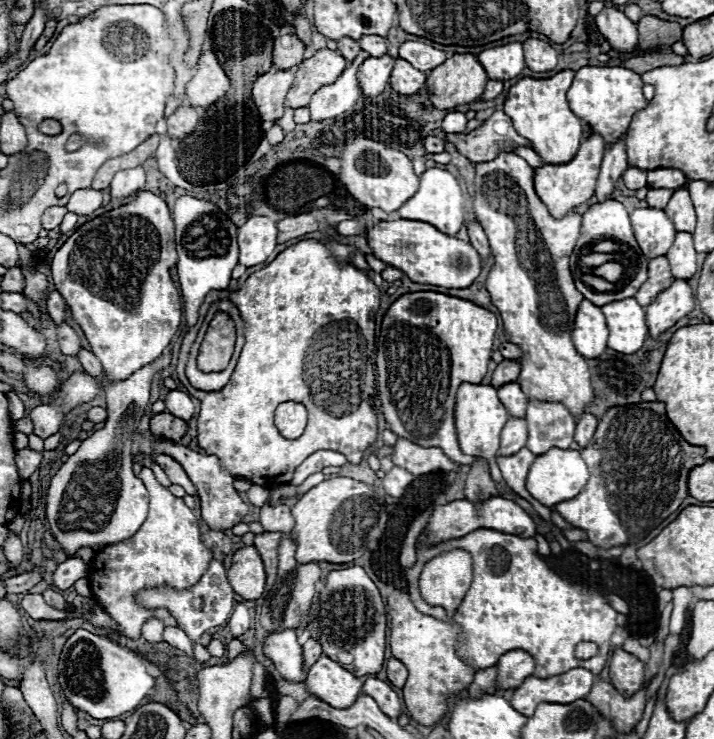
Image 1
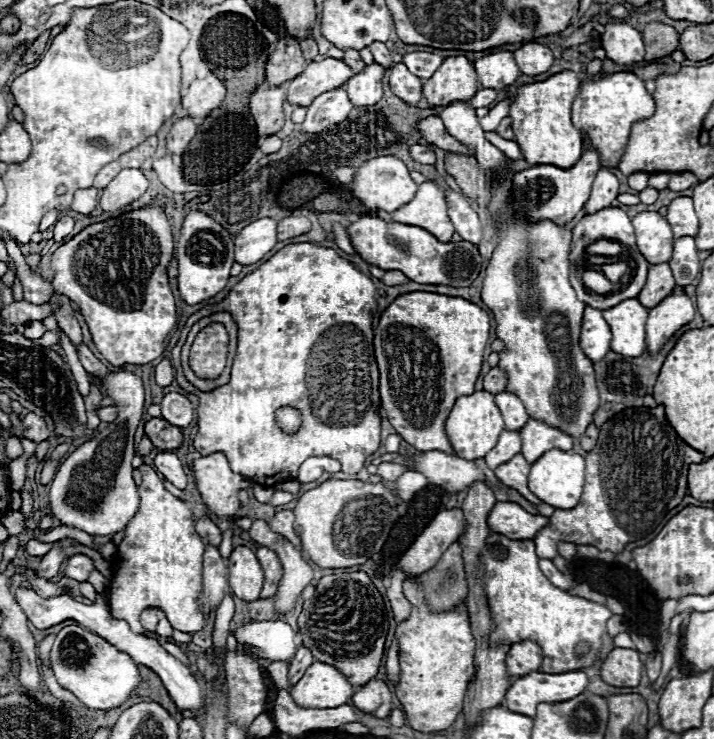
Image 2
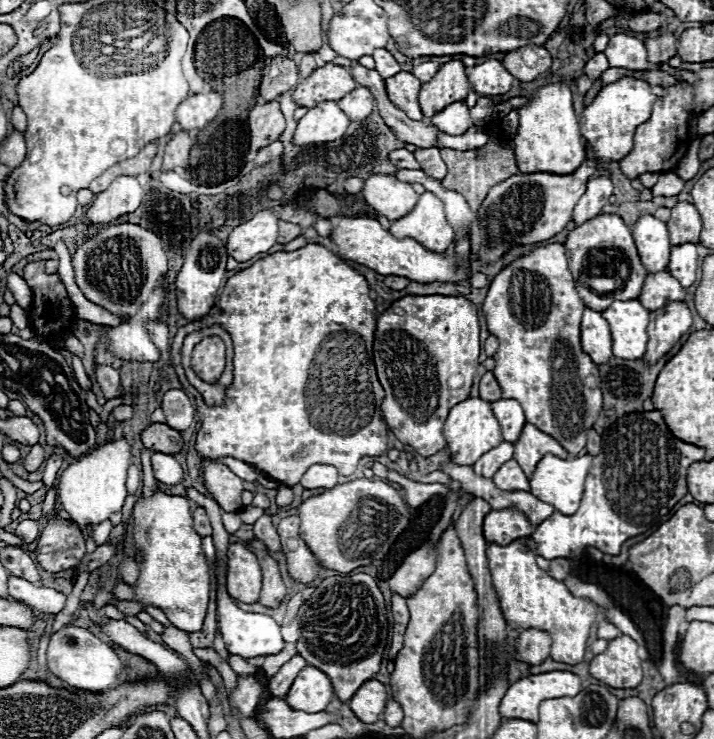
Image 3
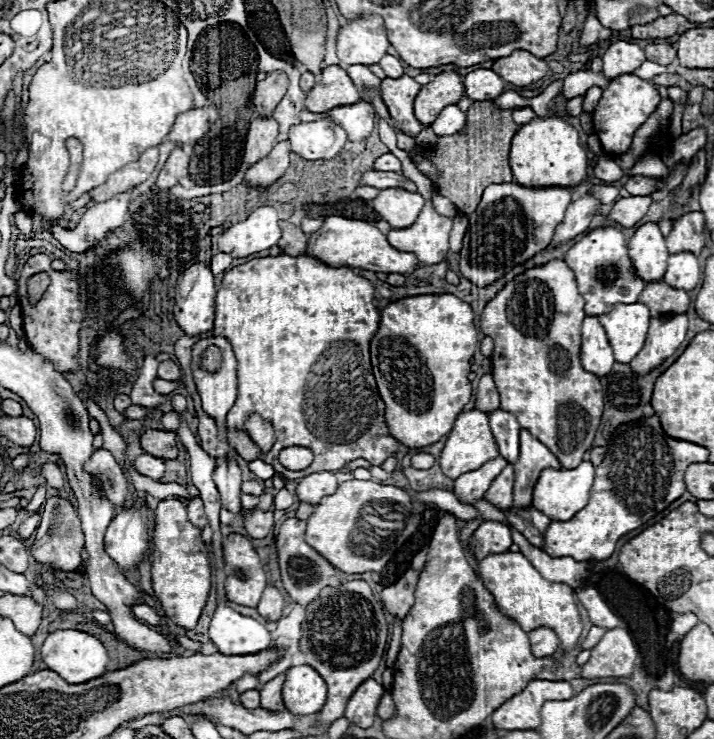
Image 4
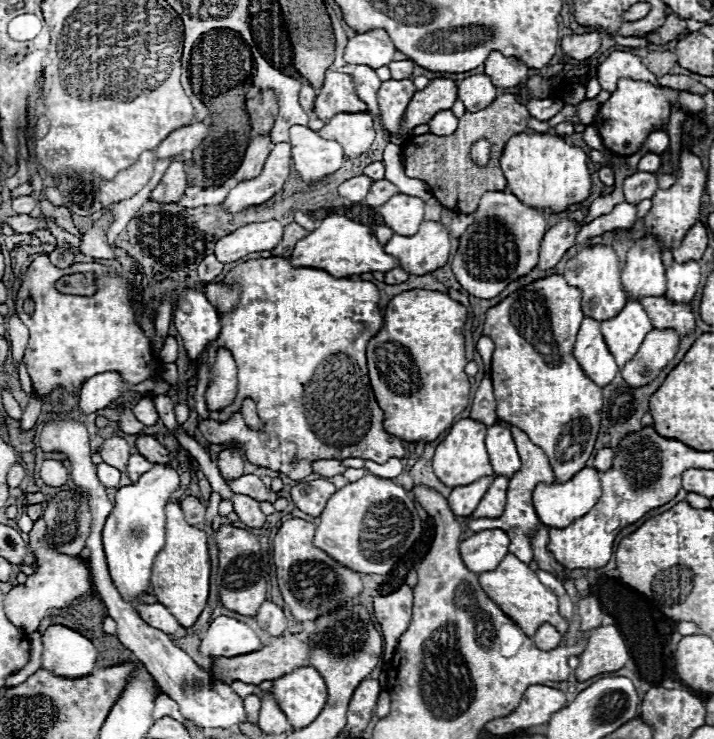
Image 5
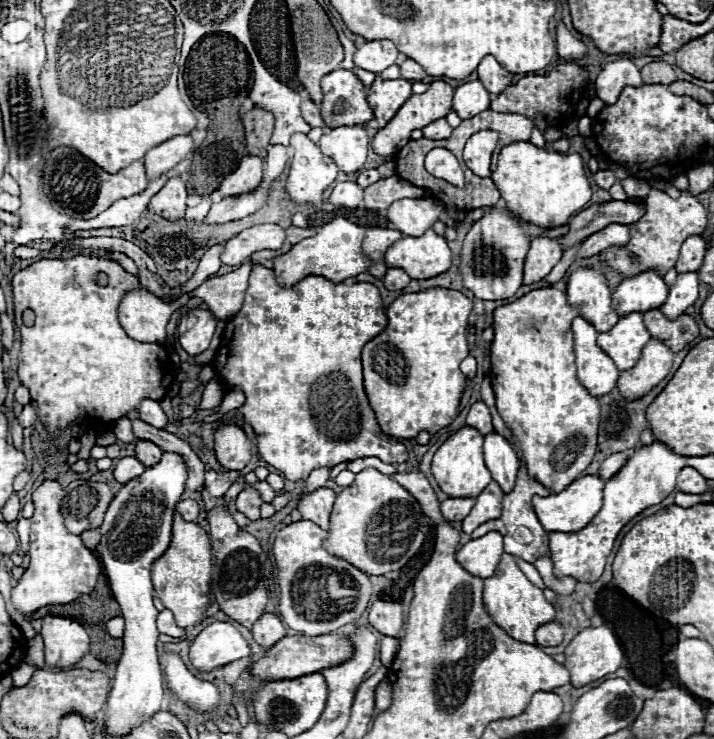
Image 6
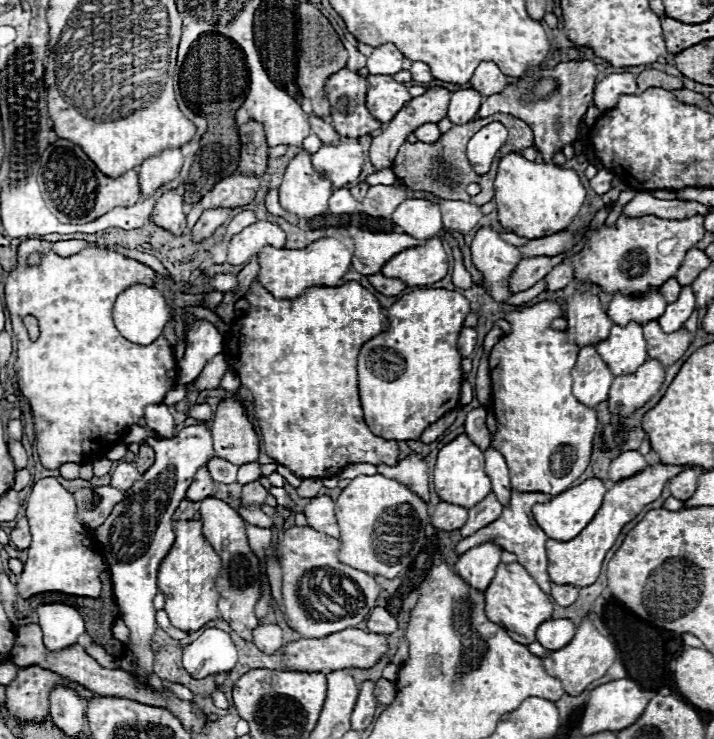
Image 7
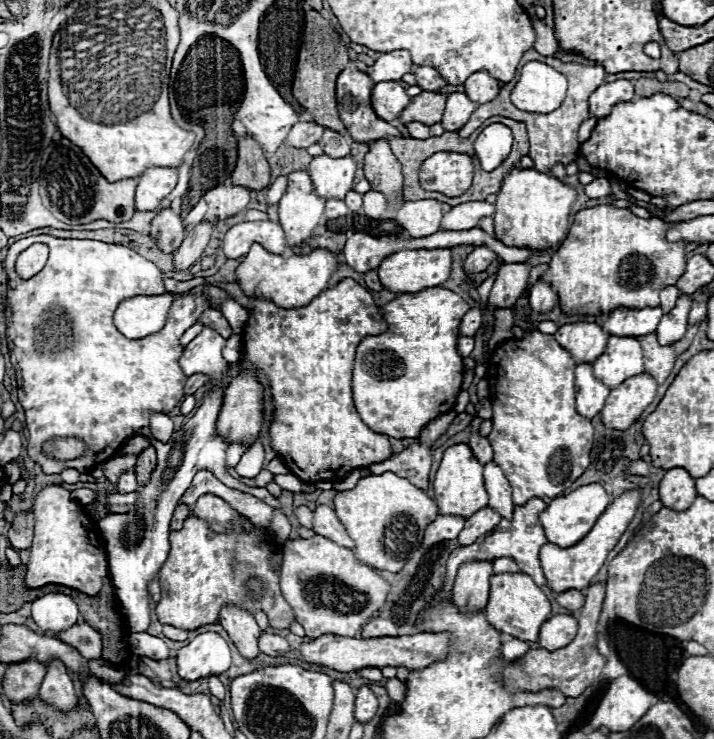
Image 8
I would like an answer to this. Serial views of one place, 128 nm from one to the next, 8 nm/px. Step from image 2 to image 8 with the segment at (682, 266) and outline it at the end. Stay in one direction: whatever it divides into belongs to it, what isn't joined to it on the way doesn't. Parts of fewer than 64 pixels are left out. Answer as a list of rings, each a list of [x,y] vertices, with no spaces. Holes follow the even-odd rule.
[[[682,294],[676,302],[676,308],[660,318],[660,324],[656,328],[656,336],[660,344],[674,344],[684,336],[686,326],[688,326],[690,306],[692,306],[690,296]]]

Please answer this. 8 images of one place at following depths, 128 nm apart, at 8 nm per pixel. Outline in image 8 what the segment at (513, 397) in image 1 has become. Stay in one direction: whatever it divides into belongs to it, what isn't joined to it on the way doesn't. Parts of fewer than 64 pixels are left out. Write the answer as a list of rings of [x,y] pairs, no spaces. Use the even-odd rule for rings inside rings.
[[[492,460],[484,464],[484,484],[490,496],[490,506],[502,514],[502,518],[512,518],[514,502],[512,502],[512,488],[506,480],[502,468]]]

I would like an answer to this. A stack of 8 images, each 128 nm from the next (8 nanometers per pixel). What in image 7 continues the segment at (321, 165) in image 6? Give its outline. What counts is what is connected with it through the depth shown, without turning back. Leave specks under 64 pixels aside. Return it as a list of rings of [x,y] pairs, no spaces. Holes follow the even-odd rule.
[[[300,150],[288,164],[280,186],[282,208],[298,218],[310,220],[328,210],[330,194],[330,180],[314,170],[312,154],[308,150]]]

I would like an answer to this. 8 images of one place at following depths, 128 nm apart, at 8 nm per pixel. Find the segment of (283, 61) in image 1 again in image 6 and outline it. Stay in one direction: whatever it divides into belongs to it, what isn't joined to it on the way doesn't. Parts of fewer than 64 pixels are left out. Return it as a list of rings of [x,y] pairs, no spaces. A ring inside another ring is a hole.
[[[254,106],[252,110],[248,110],[242,116],[242,122],[244,122],[244,130],[246,130],[248,154],[264,156],[272,130],[274,130],[274,114]]]

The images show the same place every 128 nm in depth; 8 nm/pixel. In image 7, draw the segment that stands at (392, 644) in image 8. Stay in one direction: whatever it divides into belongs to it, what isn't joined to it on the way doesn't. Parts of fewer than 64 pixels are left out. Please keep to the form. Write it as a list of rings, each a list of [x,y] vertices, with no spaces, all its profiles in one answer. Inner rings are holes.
[[[348,628],[324,638],[302,638],[292,640],[284,646],[282,660],[286,670],[298,670],[298,672],[332,672],[332,670],[344,670],[344,668],[370,668],[374,666],[384,654],[390,652],[390,646],[386,642],[386,636],[362,632],[356,628]]]

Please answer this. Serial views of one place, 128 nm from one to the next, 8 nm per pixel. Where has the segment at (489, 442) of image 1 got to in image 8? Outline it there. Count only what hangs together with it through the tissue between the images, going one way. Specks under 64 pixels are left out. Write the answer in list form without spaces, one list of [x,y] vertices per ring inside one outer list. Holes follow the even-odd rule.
[[[454,444],[444,452],[444,458],[440,462],[440,468],[434,476],[434,492],[436,492],[436,502],[438,510],[442,514],[458,514],[464,518],[470,518],[476,510],[488,504],[488,494],[484,488],[482,480],[482,464],[474,458],[472,450],[468,444]]]

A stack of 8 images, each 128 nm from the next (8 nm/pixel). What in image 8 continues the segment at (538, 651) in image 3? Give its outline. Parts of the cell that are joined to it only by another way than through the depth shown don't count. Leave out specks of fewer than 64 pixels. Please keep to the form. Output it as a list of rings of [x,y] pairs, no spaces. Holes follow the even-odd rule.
[[[558,614],[546,620],[540,628],[538,646],[544,650],[558,650],[562,646],[568,646],[578,630],[578,620],[574,616]]]

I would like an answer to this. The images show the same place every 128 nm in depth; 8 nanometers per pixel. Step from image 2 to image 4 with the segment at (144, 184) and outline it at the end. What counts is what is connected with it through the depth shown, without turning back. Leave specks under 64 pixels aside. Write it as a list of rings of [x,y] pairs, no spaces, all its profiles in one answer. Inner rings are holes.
[[[122,192],[122,194],[116,194],[114,198],[108,198],[106,202],[92,204],[84,212],[82,220],[74,230],[54,226],[54,224],[46,224],[46,228],[70,252],[86,252],[98,240],[102,240],[108,232],[124,224],[130,202],[132,202],[132,192]]]

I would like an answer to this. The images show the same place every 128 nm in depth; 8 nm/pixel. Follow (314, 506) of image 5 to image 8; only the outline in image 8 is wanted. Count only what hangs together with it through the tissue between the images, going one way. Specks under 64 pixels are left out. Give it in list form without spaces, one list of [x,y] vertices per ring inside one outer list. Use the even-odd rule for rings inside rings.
[[[322,504],[322,506],[316,506],[314,510],[314,520],[312,520],[312,530],[328,540],[334,540],[336,544],[340,546],[346,546],[346,548],[354,548],[354,542],[352,538],[346,534],[346,528],[340,524],[340,520],[336,518],[336,512],[334,508]]]

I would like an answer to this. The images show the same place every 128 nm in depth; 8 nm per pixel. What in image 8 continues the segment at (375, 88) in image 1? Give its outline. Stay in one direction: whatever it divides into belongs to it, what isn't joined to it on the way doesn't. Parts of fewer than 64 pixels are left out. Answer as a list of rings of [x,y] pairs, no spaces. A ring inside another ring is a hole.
[[[328,154],[314,156],[308,168],[318,196],[344,198],[354,186],[356,160],[352,154],[344,158],[332,158]]]

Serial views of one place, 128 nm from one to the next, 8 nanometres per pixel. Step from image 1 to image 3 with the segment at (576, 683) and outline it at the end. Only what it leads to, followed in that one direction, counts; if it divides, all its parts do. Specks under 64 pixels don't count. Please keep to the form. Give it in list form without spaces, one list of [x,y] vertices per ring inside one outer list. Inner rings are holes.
[[[544,672],[530,674],[510,684],[502,698],[500,714],[502,718],[520,718],[528,722],[538,722],[538,704],[550,698],[576,696],[580,692],[580,676],[572,672]]]

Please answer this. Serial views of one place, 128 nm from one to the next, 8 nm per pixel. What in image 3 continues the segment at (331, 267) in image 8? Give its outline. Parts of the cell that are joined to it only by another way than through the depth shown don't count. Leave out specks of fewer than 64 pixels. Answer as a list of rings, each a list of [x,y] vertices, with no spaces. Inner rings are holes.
[[[342,218],[332,230],[332,240],[336,242],[340,254],[348,260],[368,266],[370,270],[384,276],[404,276],[412,282],[464,282],[470,278],[470,242],[466,238],[456,240],[452,254],[440,254],[426,250],[414,238],[394,238],[390,230],[382,228],[374,218]]]

